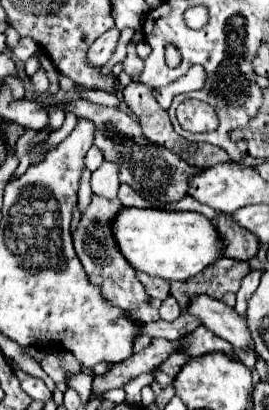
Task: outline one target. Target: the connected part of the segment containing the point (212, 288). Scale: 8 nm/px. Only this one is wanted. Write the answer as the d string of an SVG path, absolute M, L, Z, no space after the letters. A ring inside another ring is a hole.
M218 257L214 263L210 263L202 273L194 275L186 281L174 281L170 285L170 295L180 303L184 309L188 301L200 293L206 293L214 299L222 299L224 293L232 291L236 293L242 279L250 273L250 263L246 261L234 261L228 257Z

